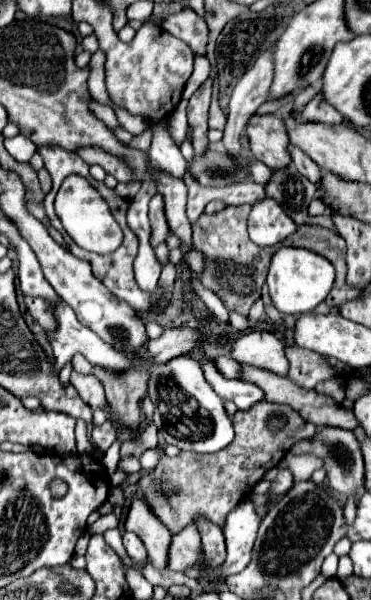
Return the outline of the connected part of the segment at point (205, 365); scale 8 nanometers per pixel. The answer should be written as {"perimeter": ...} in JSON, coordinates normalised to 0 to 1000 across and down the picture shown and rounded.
{"perimeter":[[[550,597],[544,600],[544,617],[550,617],[555,633],[582,650],[582,657],[593,663],[604,663],[604,667],[625,667],[642,677],[642,683],[668,683],[690,670],[717,667],[712,663],[712,653],[695,643],[679,643],[674,637],[658,637],[658,633],[642,633],[642,630],[631,630],[631,633],[604,630],[582,617],[582,610],[577,610],[577,603],[566,597]]]}

